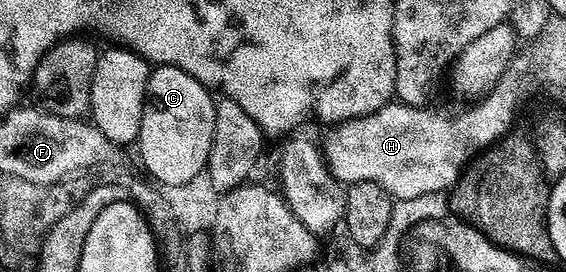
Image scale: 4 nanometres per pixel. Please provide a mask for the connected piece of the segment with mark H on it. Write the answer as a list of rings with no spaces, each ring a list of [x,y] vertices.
[[[513,64],[507,80],[499,80],[499,96],[478,97],[468,108],[460,112],[447,113],[442,107],[424,106],[414,108],[408,104],[386,104],[368,116],[344,120],[334,129],[335,132],[327,140],[325,157],[332,175],[344,185],[357,182],[377,182],[395,200],[418,198],[422,195],[431,195],[434,192],[446,193],[459,181],[459,175],[464,168],[479,155],[485,148],[490,148],[497,140],[503,139],[512,131],[511,123],[517,120],[515,113],[515,100],[527,92],[527,84],[531,84],[531,68]]]

